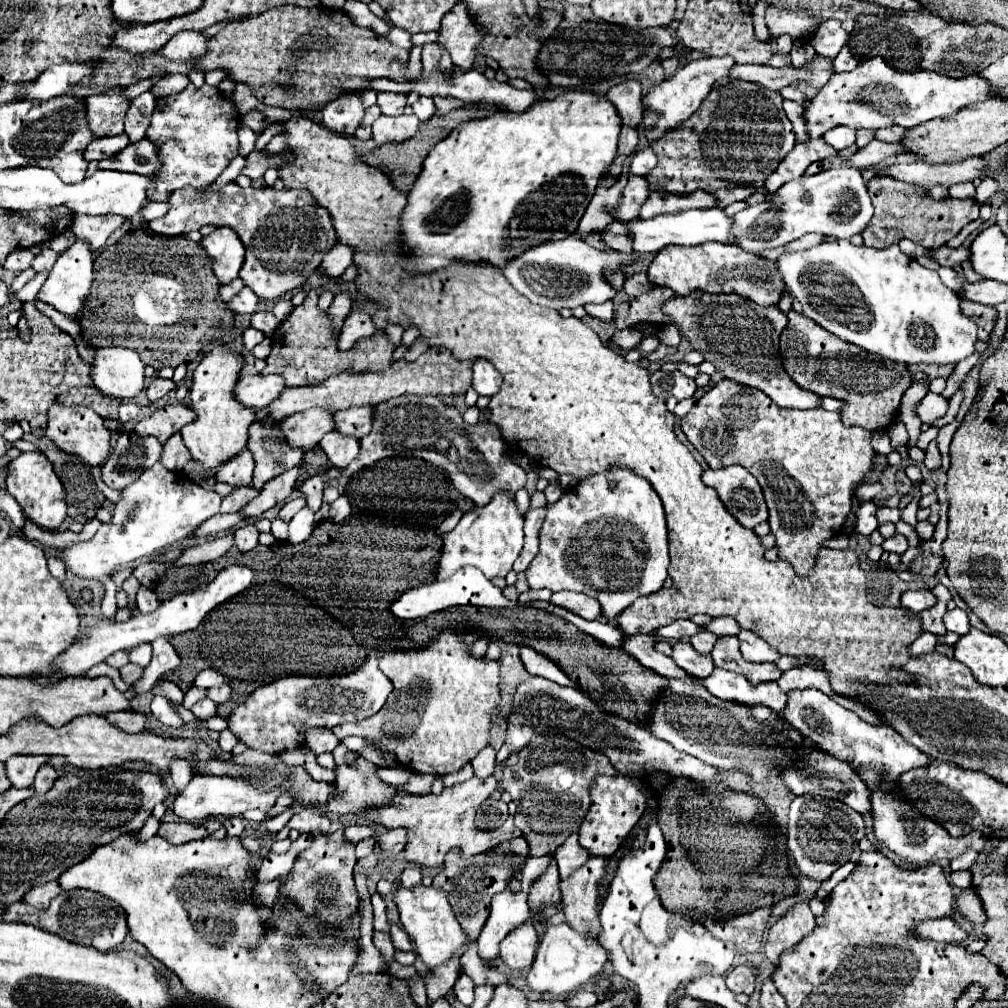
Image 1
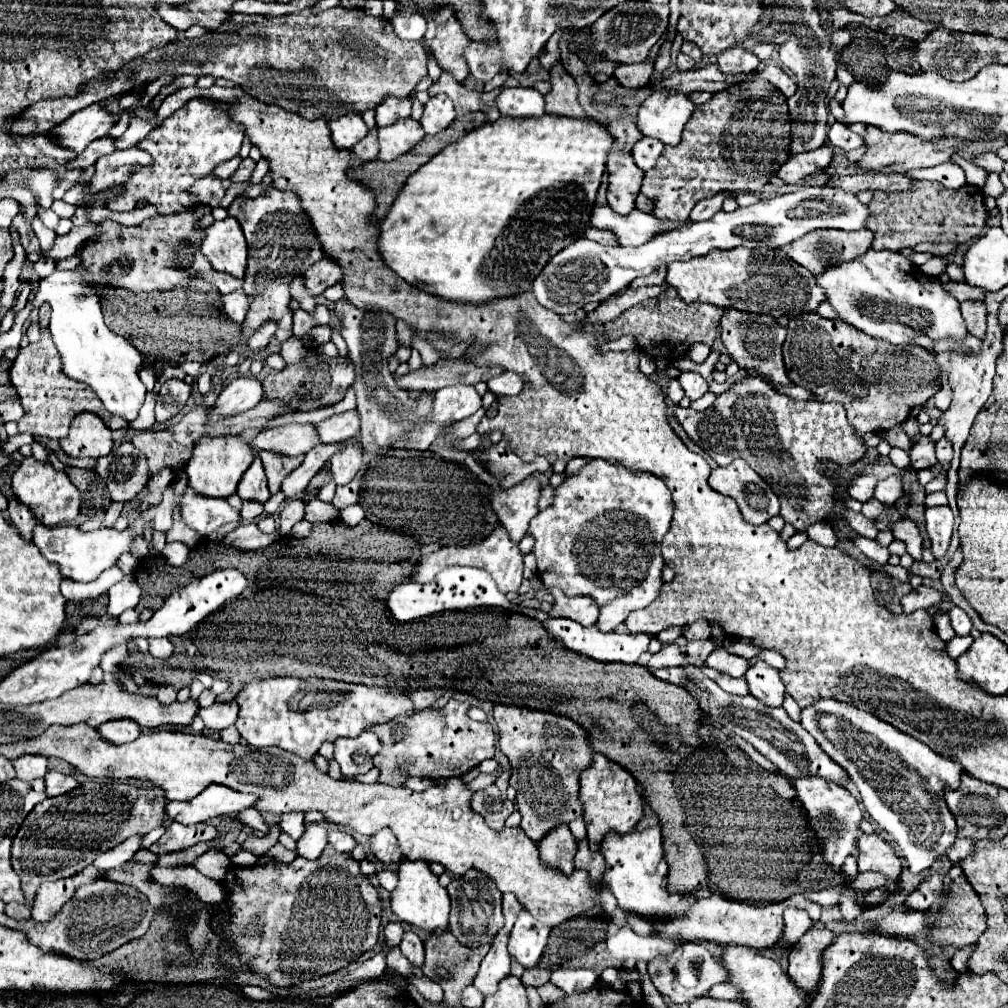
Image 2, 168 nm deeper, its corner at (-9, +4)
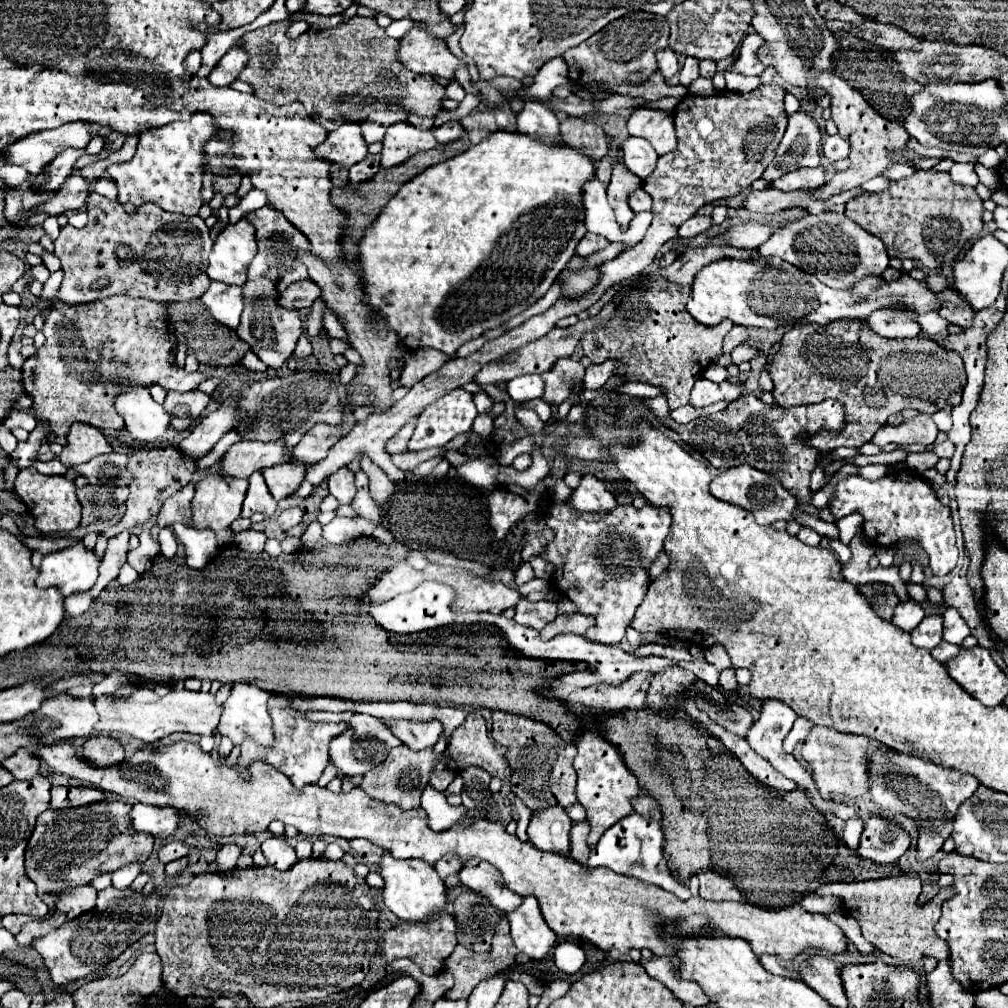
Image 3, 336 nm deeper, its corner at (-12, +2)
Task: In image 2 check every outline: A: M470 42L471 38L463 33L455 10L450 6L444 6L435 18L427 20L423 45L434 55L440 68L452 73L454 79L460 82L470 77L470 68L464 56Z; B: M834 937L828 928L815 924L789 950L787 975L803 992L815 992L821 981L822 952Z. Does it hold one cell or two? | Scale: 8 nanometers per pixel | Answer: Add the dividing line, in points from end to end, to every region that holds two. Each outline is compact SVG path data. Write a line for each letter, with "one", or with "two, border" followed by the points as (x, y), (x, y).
A: one
B: one

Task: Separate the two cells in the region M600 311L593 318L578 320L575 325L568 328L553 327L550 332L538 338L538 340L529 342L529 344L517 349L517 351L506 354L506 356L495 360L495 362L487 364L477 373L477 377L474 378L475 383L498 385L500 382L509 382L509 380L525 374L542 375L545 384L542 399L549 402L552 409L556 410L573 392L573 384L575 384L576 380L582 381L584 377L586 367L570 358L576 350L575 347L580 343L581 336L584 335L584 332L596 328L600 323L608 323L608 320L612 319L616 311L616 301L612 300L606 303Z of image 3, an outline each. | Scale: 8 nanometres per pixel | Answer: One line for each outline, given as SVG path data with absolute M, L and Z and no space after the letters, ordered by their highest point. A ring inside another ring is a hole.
M612 300L611 302L606 303L600 311L601 312L596 316L593 316L593 318L578 320L575 325L569 326L568 328L553 327L550 332L545 334L545 336L538 338L538 340L529 342L529 344L517 349L517 351L506 354L506 356L502 356L502 358L495 360L495 362L487 364L479 373L477 373L477 377L474 378L475 383L498 385L500 382L509 382L509 380L513 380L513 378L525 374L543 375L543 373L553 368L555 363L557 363L558 360L561 360L561 358L570 358L570 356L572 356L576 350L575 347L580 343L581 336L584 335L584 332L596 328L600 323L608 323L608 320L612 319L613 314L616 311L616 301Z
M561 358L557 363L543 373L542 378L545 384L543 400L551 404L556 410L559 405L573 392L573 384L576 380L582 381L586 367L571 358Z

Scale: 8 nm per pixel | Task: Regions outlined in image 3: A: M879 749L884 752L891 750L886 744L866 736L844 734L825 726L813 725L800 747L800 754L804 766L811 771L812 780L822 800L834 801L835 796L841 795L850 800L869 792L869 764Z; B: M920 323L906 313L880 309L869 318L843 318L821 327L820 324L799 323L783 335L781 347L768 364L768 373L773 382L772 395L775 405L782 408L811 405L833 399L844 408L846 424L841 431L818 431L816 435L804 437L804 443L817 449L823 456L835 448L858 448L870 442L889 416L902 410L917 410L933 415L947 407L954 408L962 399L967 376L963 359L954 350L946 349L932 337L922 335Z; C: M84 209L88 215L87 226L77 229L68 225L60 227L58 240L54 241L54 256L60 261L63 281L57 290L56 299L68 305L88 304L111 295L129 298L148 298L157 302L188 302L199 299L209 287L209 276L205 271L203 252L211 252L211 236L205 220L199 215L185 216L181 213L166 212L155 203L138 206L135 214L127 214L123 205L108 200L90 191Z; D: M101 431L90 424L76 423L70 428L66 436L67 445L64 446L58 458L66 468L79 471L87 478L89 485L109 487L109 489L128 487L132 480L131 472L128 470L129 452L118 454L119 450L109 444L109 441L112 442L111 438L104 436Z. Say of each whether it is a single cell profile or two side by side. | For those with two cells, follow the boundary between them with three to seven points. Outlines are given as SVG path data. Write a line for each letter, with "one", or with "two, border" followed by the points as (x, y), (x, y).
A: one
B: two, border (864, 320), (874, 331), (885, 337), (904, 338), (920, 334)
C: one
D: two, border (115, 449), (108, 453), (94, 455), (87, 461), (78, 463), (74, 468)

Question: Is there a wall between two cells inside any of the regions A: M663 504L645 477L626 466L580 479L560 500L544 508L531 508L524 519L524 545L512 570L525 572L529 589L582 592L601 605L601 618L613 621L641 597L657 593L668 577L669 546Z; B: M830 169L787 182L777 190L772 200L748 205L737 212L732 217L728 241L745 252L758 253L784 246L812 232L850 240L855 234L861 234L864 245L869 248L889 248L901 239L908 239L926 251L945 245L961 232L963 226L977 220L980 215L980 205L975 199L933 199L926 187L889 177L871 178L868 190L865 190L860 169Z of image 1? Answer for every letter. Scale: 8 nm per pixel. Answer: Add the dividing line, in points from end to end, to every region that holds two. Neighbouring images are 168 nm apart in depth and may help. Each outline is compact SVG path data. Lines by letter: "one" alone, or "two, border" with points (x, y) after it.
A: two, border (546, 507), (544, 519), (540, 525), (538, 550), (525, 572)
B: two, border (868, 190), (867, 193), (871, 200), (872, 212), (861, 233)

